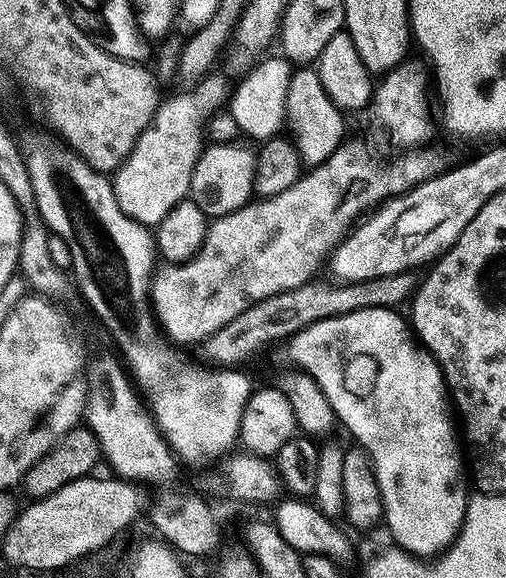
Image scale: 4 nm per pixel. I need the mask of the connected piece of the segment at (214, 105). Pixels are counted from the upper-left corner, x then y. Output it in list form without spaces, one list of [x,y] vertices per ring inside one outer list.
[[[218,70],[203,75],[194,88],[163,99],[151,124],[113,175],[116,203],[136,222],[157,226],[191,191],[193,172],[206,144],[207,122],[230,98],[230,82]]]

